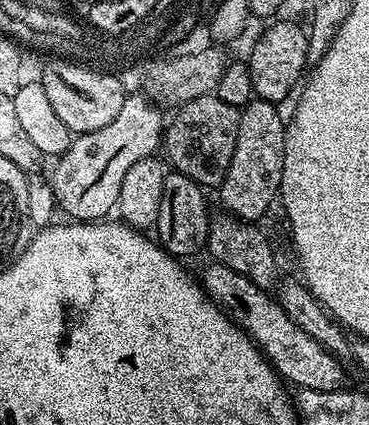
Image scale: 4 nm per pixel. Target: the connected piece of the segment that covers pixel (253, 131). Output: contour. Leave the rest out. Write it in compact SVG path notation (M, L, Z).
M251 98L239 112L236 149L229 171L218 187L221 205L231 216L251 223L257 222L281 192L284 151L286 150L286 121L273 102Z

